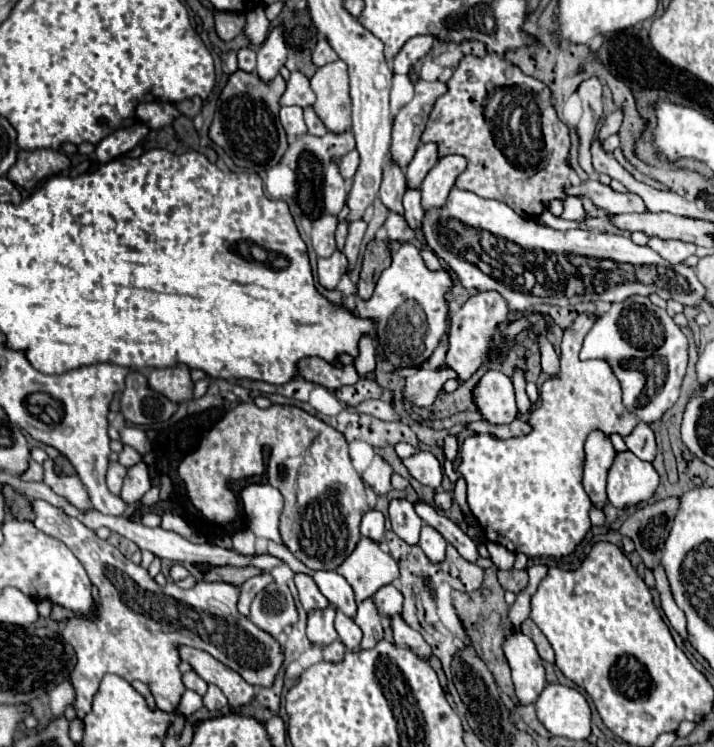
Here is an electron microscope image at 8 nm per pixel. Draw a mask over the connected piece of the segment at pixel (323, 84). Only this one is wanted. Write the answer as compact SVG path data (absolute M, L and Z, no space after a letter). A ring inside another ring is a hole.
M344 61L326 63L312 77L312 91L316 95L314 111L332 133L350 129L350 95L348 95L348 69Z

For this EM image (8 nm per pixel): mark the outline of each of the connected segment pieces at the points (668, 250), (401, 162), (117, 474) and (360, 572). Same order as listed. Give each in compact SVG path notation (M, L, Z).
M658 237L648 239L648 247L654 249L658 255L662 255L670 263L684 263L690 255L694 255L696 247L682 241L658 241Z
M418 81L414 87L414 99L404 105L396 117L394 117L394 129L392 129L392 145L390 145L390 159L398 167L406 167L418 145L420 145L420 135L426 127L430 109L434 107L434 101L446 93L446 85L440 81L428 83L428 81Z
M110 463L108 473L106 473L106 485L108 485L110 493L120 495L120 489L122 489L122 481L124 481L124 477L126 477L126 467L122 467L120 463Z
M364 537L336 571L352 585L356 603L370 599L380 587L390 585L400 575L392 555L384 553L378 543L366 541Z

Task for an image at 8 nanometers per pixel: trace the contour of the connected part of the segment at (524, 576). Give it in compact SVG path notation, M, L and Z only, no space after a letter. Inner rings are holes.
M498 569L498 579L500 579L500 585L505 591L518 594L528 583L528 573L526 573L526 569L522 569L522 571L518 571L518 569L508 569L508 571Z

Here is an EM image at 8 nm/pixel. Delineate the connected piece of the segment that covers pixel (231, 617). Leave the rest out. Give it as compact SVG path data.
M32 499L32 509L36 515L34 525L60 539L80 559L92 585L100 591L96 617L72 617L62 631L62 637L74 647L78 657L74 677L70 679L76 687L74 709L78 719L84 719L90 713L92 697L106 673L116 673L126 681L138 679L146 683L156 699L156 707L174 713L186 691L180 673L182 659L178 653L178 647L182 645L210 653L252 685L272 685L284 659L282 649L274 637L262 633L248 617L238 613L238 587L208 581L200 581L192 589L180 589L172 581L158 585L142 565L134 565L108 541L98 539L82 521L66 515L64 509L42 499Z

